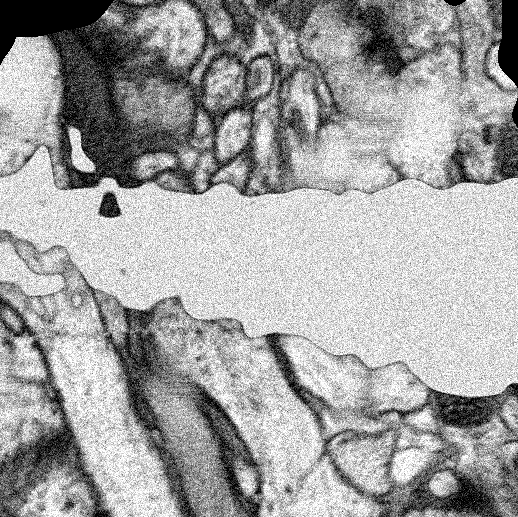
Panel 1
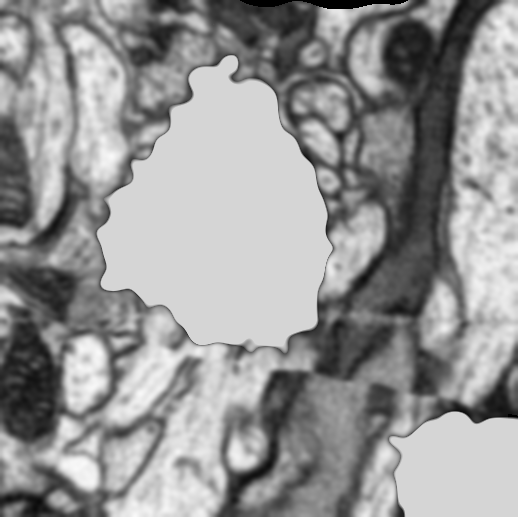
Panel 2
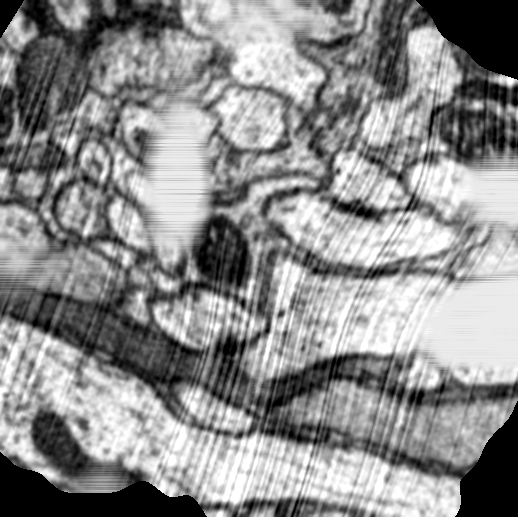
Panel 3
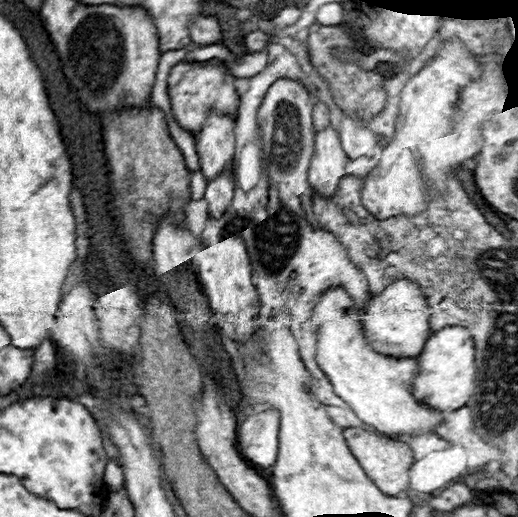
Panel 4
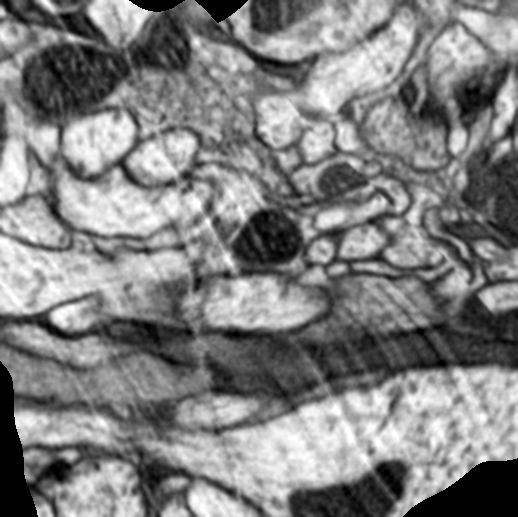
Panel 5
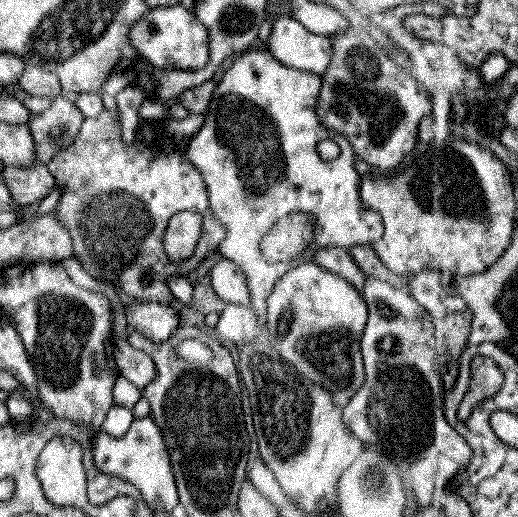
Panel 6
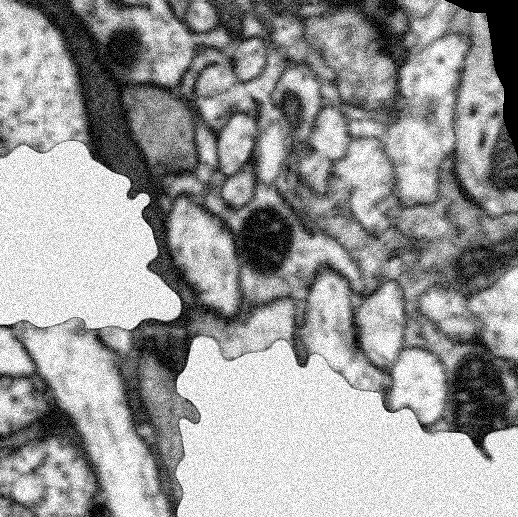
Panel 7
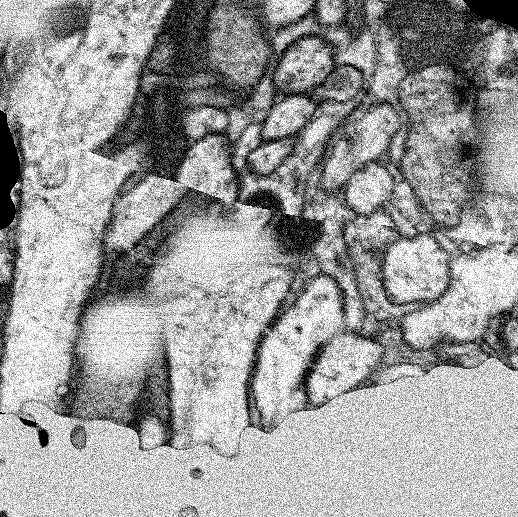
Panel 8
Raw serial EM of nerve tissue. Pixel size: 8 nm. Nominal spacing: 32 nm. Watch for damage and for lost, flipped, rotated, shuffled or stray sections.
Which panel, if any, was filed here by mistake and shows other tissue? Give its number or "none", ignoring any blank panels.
6

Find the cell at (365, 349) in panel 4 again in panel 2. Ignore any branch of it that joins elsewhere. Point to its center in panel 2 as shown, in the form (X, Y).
(146, 374)

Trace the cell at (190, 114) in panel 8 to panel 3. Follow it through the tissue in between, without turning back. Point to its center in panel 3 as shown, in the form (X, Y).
(137, 308)

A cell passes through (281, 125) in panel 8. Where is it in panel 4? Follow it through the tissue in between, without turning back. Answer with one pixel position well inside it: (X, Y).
(216, 147)

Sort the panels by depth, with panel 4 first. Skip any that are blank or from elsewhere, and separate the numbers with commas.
4, 5, 2, 7, 3, 1, 8

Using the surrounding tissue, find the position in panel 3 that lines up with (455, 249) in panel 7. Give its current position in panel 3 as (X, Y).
(369, 78)

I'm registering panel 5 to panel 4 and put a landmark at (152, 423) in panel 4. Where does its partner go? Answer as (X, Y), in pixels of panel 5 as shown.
(106, 405)

